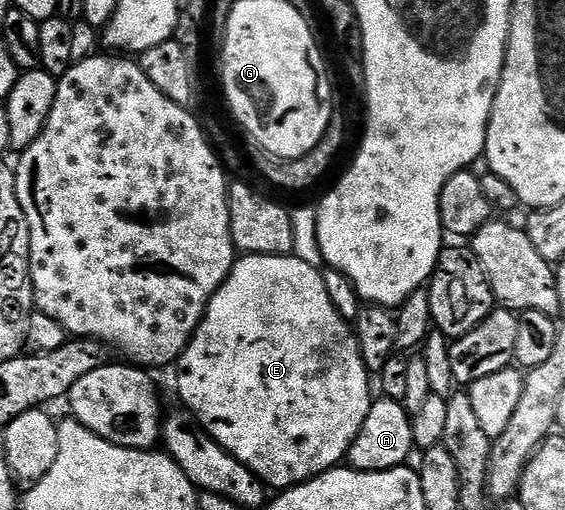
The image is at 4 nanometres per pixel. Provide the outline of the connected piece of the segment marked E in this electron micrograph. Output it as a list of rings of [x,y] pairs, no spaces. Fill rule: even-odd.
[[[293,253],[289,255],[243,255],[236,258],[235,266],[228,273],[227,280],[216,289],[214,297],[207,302],[207,311],[203,315],[203,320],[199,322],[199,327],[177,360],[178,367],[179,376],[176,377],[175,383],[179,386],[180,397],[183,398],[182,406],[195,416],[195,420],[230,455],[237,461],[241,461],[241,465],[245,465],[264,485],[271,489],[295,487],[299,483],[304,483],[306,479],[314,479],[316,475],[340,466],[346,460],[349,445],[353,445],[357,433],[361,433],[361,425],[365,425],[365,417],[369,417],[369,409],[373,402],[372,376],[359,352],[359,343],[355,340],[352,324],[343,319],[341,313],[337,313],[337,309],[333,309],[333,301],[329,301],[329,293],[325,293],[323,271],[301,261]]]

